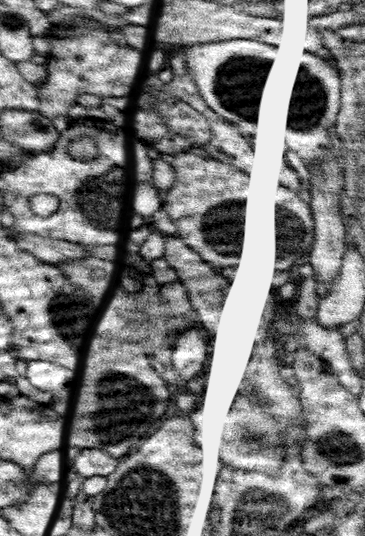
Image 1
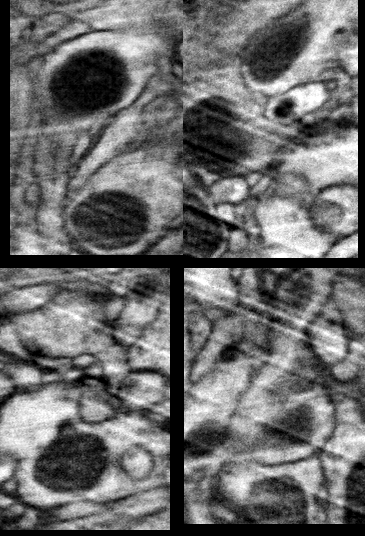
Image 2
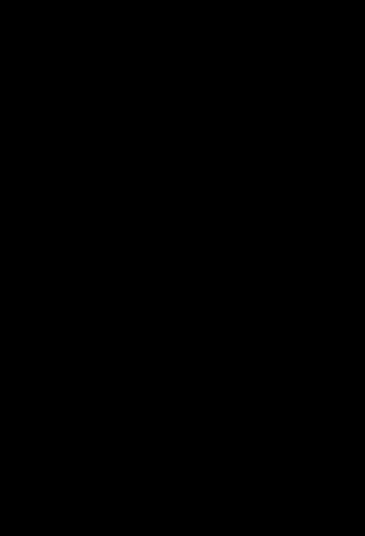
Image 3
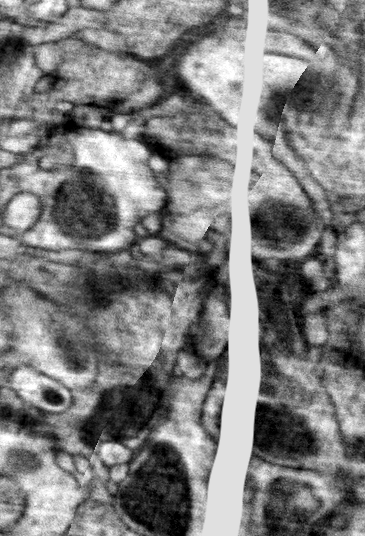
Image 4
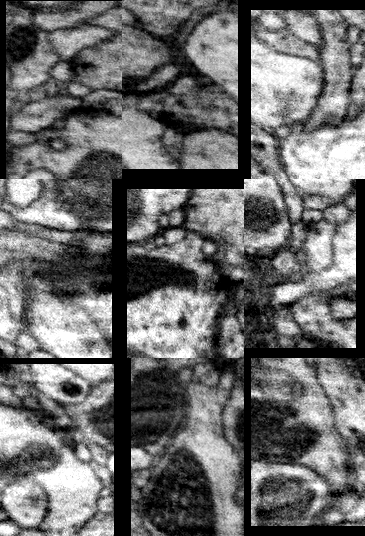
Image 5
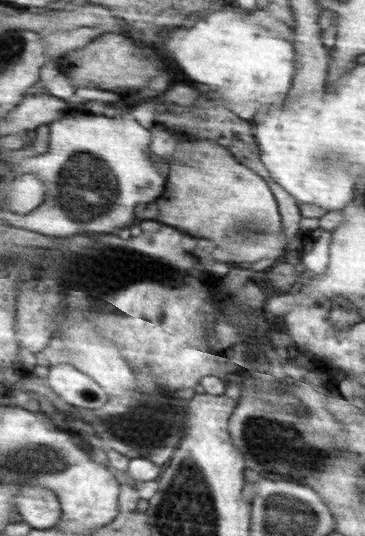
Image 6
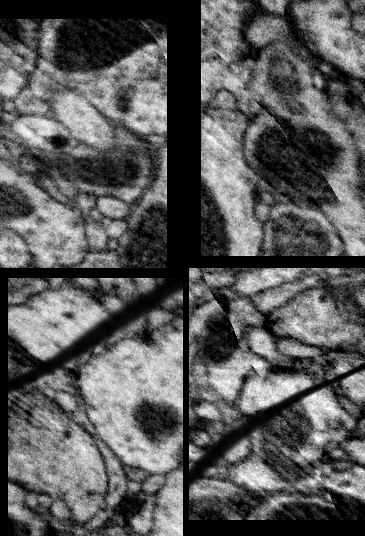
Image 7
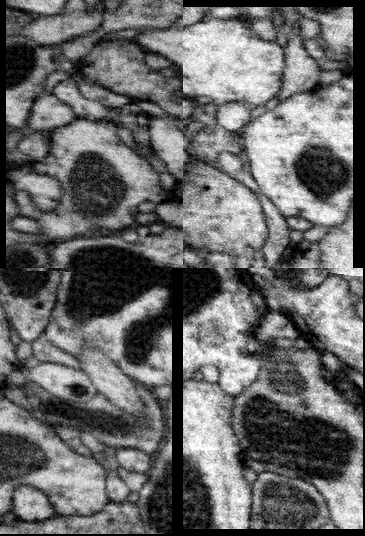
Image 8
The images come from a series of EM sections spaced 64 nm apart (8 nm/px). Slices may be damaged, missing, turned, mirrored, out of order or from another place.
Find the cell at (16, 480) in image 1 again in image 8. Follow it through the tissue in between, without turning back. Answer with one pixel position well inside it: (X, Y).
(27, 503)

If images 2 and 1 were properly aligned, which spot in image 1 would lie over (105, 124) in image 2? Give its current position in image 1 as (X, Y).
(243, 133)

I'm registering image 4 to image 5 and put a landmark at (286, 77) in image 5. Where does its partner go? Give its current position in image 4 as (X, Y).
(284, 77)

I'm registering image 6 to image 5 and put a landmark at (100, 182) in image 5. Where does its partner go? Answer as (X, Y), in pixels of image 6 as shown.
(96, 184)

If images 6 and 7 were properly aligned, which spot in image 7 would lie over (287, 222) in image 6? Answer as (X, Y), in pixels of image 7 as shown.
(114, 483)

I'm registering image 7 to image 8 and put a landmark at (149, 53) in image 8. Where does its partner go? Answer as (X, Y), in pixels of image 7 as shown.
(344, 303)

